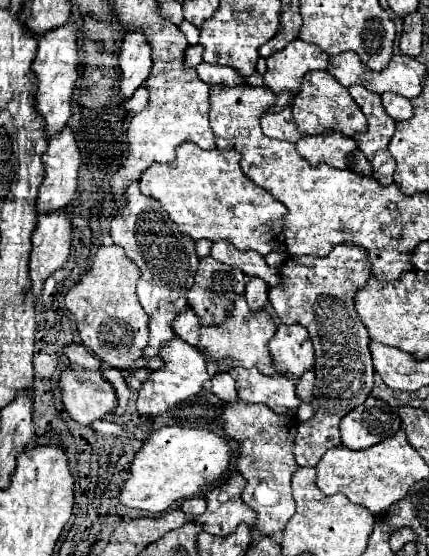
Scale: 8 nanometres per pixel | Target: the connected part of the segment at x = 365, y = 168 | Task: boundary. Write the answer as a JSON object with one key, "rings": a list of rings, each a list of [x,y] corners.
{"rings":[[[361,150],[351,154],[351,170],[359,176],[371,176],[371,162],[367,162],[367,158],[363,158]]]}

